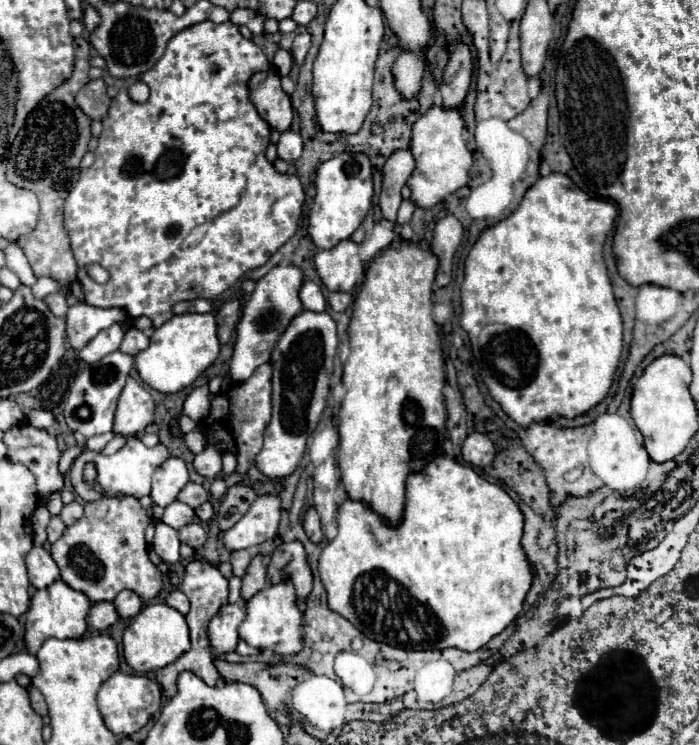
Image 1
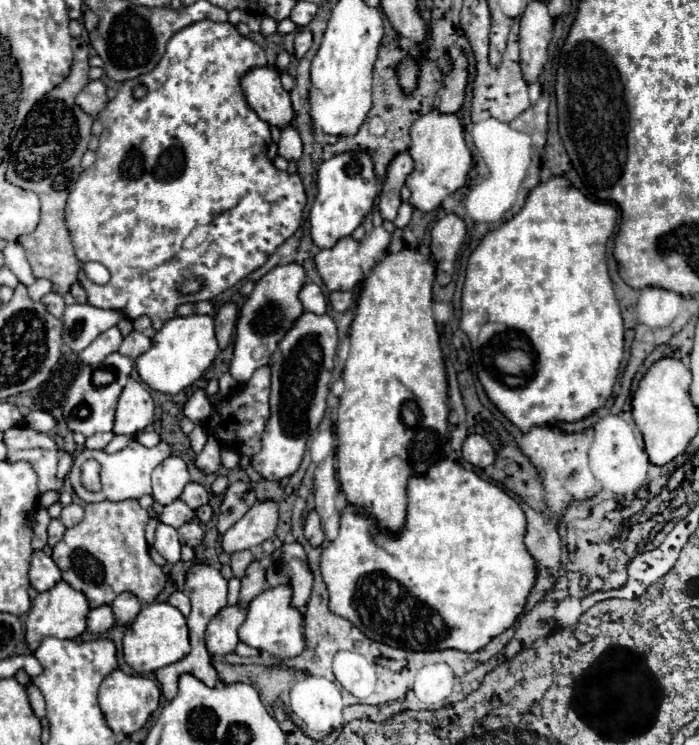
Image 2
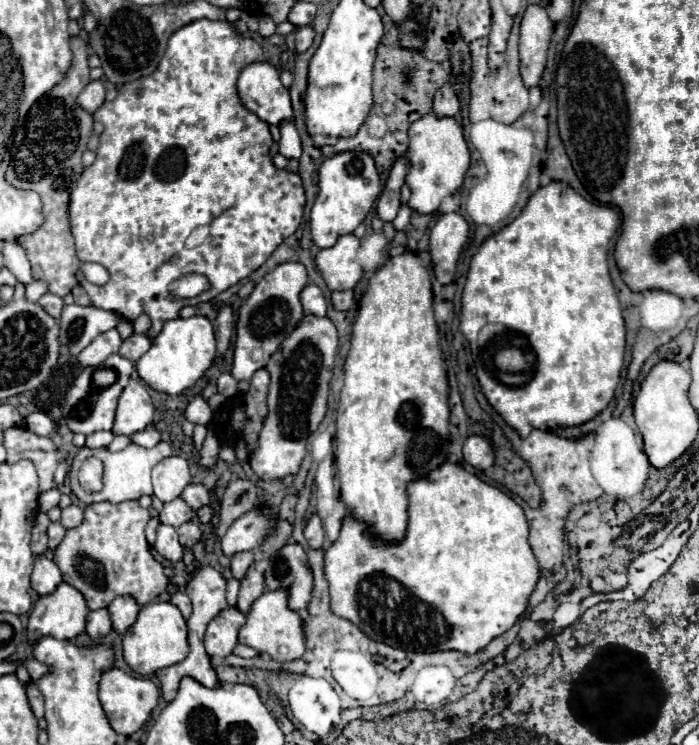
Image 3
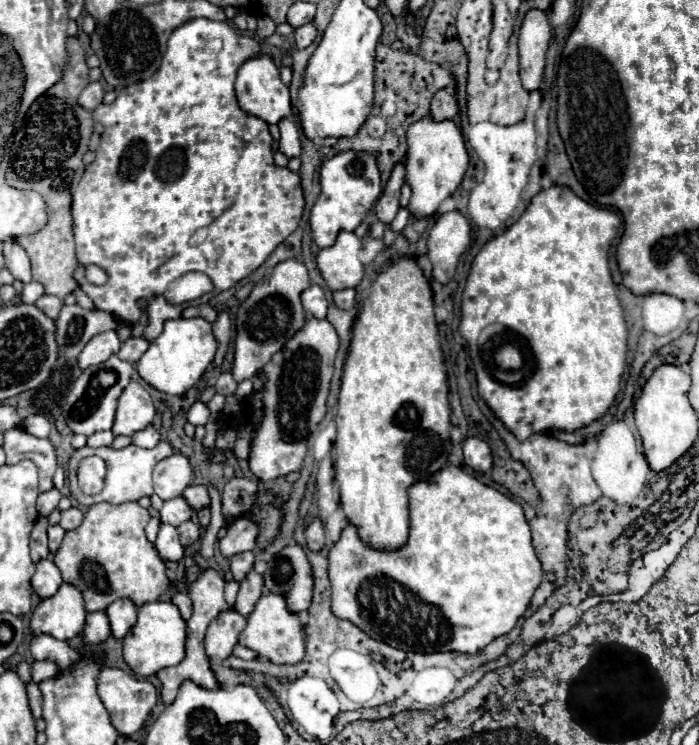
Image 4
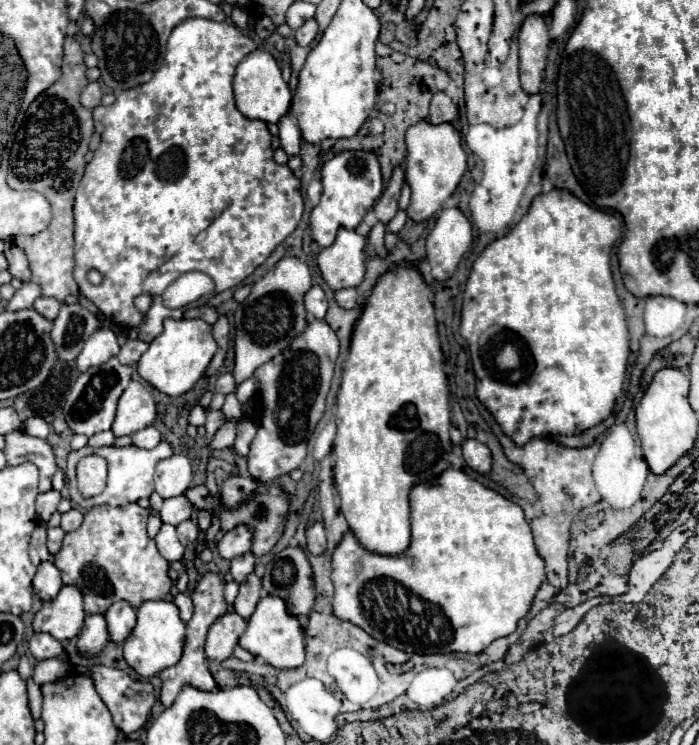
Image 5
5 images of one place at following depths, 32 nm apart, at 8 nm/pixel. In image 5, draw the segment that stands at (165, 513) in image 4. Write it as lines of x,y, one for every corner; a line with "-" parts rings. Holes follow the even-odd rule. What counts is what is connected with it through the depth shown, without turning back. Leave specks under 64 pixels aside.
184,494
174,496
172,500
164,500
164,506
160,510
162,522
168,522
172,526
178,526
180,522
188,520
190,516
192,516
192,504

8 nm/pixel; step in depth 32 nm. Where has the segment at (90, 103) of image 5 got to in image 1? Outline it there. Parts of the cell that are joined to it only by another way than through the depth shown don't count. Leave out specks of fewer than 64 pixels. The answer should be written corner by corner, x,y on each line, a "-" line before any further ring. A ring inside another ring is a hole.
90,80
76,96
76,104
82,108
86,116
92,120
100,120
110,104
110,98
106,94
104,80

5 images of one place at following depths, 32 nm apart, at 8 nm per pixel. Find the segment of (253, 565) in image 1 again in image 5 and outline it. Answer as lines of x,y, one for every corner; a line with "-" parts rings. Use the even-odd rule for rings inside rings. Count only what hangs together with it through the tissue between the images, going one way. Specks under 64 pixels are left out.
252,572
248,576
248,580
244,580
244,584
240,584
240,592
234,600
234,612
244,616
244,620
248,620
252,616
252,612
256,610
256,604
262,596
262,582
260,578

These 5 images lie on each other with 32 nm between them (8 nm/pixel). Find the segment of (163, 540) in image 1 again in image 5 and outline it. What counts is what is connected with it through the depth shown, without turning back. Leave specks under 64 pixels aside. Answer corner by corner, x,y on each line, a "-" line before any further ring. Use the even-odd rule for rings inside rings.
162,524
160,532
156,534
156,544
158,544
158,550
160,554
168,560
168,562
174,562
174,560
182,560
184,556
184,546
180,544
178,536
176,536
176,528
172,524

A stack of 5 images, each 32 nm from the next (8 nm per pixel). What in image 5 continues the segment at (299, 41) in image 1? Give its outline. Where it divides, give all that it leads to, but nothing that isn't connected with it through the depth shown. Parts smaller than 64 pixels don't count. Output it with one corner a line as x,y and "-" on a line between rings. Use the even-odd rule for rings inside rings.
312,18
312,20
306,20
304,26
296,30
294,36
300,46
308,46
316,38
316,34
318,34
318,22
316,22
316,18

